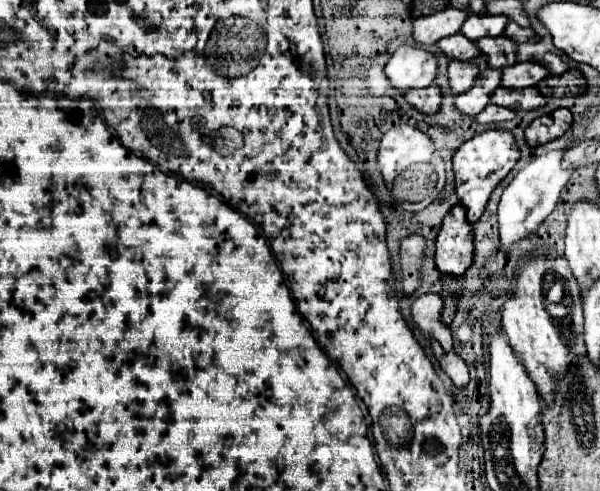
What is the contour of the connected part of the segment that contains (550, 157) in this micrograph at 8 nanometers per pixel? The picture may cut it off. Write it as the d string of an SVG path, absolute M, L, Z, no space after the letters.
M553 150L529 162L525 170L521 170L513 178L513 182L505 188L499 202L499 238L501 238L501 250L505 254L509 254L513 244L517 244L519 240L533 236L539 224L555 210L559 194L563 186L569 182L571 172L573 172L571 168L569 170L563 168L563 150Z

